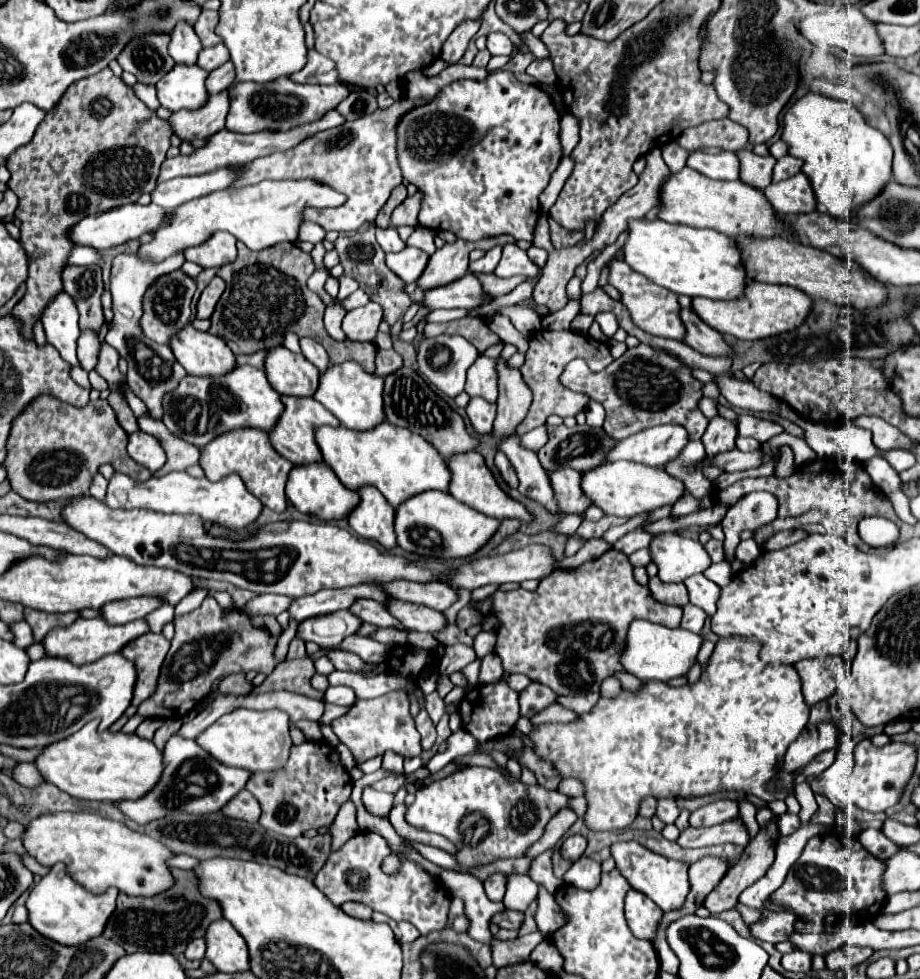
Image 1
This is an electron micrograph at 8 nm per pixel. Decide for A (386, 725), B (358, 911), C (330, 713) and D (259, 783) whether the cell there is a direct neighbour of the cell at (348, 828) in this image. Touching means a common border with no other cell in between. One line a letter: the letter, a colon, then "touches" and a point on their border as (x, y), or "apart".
A: apart
B: apart
C: apart
D: touches (338, 811)

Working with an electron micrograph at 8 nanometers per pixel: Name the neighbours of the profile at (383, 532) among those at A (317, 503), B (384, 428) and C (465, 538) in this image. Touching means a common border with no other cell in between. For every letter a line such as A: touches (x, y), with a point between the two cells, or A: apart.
A: touches (356, 504)
B: touches (380, 492)
C: touches (393, 527)

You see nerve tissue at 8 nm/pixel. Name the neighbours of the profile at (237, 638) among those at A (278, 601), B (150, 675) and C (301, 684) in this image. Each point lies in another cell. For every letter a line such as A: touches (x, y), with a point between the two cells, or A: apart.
A: touches (256, 616)
B: touches (158, 677)
C: touches (275, 668)

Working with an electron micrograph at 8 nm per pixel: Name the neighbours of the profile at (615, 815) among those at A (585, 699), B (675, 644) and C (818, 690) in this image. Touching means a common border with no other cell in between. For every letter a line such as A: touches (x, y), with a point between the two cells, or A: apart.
A: touches (592, 709)
B: touches (658, 680)
C: touches (801, 687)

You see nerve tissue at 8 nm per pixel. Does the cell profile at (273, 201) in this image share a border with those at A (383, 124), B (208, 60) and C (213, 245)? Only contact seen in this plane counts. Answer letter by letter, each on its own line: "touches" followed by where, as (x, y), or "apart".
A: touches (303, 178)
B: apart
C: touches (210, 236)

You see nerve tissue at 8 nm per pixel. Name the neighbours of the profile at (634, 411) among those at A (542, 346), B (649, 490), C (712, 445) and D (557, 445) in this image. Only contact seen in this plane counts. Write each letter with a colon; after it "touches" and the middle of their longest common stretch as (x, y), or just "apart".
A: touches (588, 368)
B: apart
C: touches (706, 429)
D: touches (608, 435)

